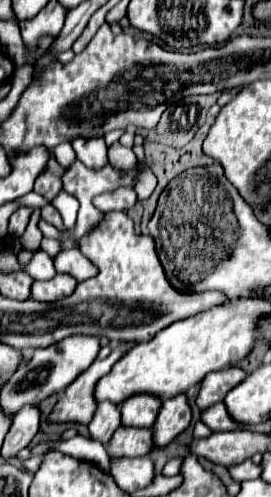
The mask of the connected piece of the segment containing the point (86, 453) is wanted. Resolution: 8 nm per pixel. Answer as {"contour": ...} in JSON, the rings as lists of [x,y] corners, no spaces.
{"contour":[[[71,437],[67,441],[47,441],[41,443],[37,447],[33,447],[33,455],[43,455],[49,449],[59,449],[65,451],[67,455],[75,457],[75,459],[83,459],[83,461],[91,461],[97,467],[101,467],[103,471],[109,471],[109,455],[105,451],[105,447],[101,443],[95,443],[93,439],[87,437]]]}

